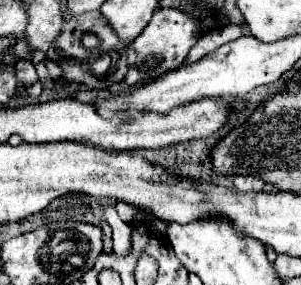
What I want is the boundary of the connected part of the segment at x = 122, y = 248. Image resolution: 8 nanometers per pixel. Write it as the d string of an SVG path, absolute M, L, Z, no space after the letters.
M105 206L103 210L105 210L107 224L113 228L113 252L125 256L131 250L131 226L119 220L113 206Z

